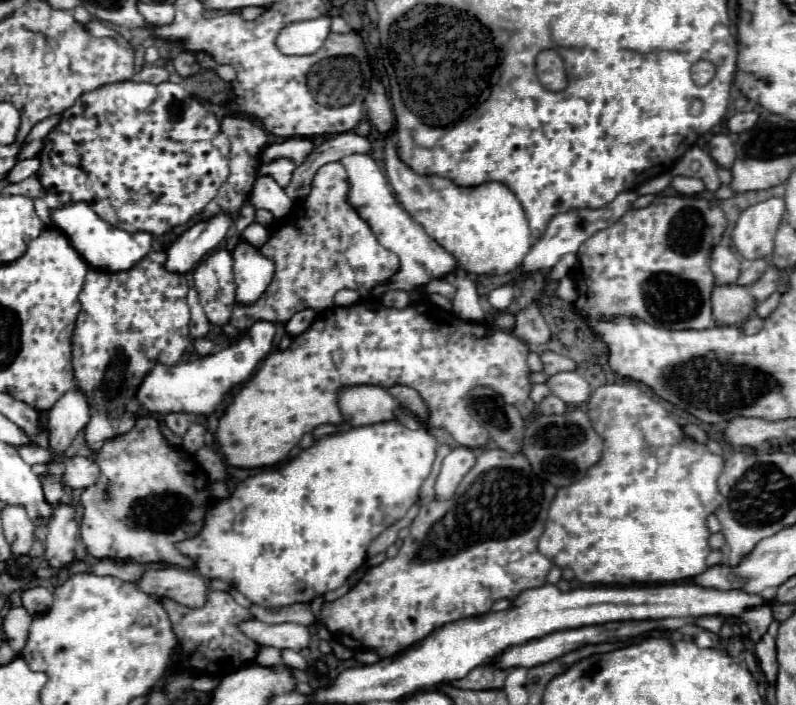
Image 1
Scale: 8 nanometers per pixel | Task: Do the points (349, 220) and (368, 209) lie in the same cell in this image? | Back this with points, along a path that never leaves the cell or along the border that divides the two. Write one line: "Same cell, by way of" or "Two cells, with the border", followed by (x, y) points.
Two cells, with the border (347, 176), (350, 185), (347, 199), (349, 205), (357, 211), (363, 221), (369, 224), (372, 232), (383, 247)

